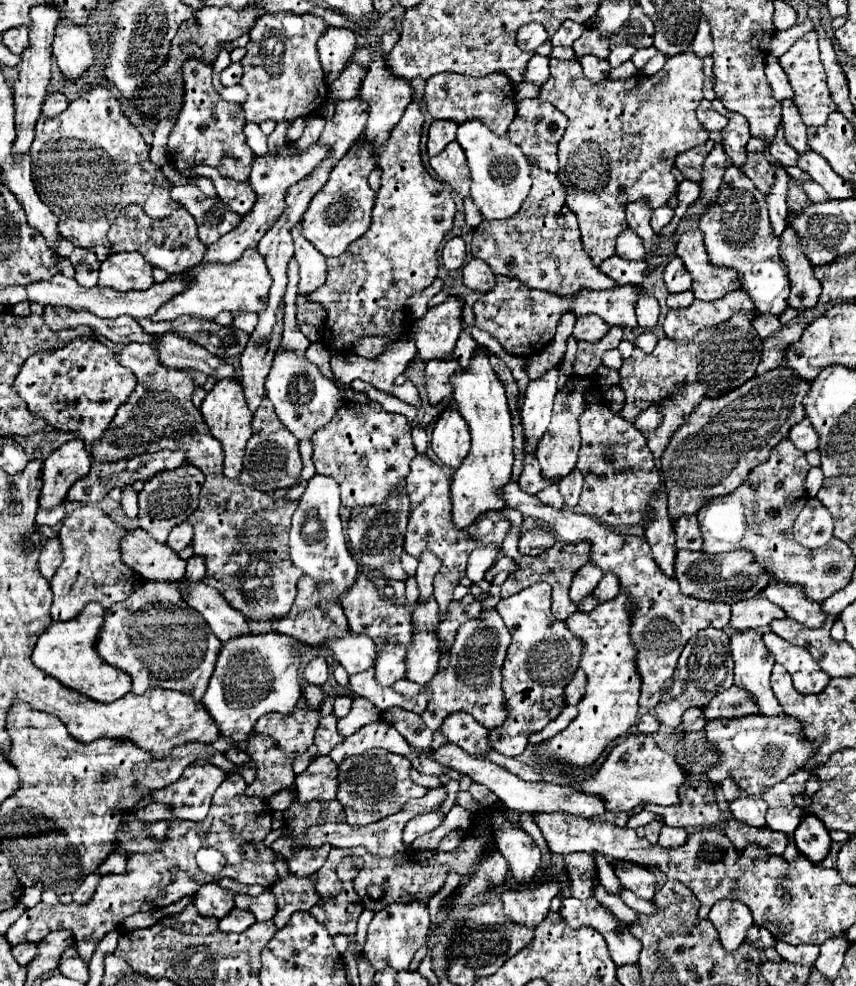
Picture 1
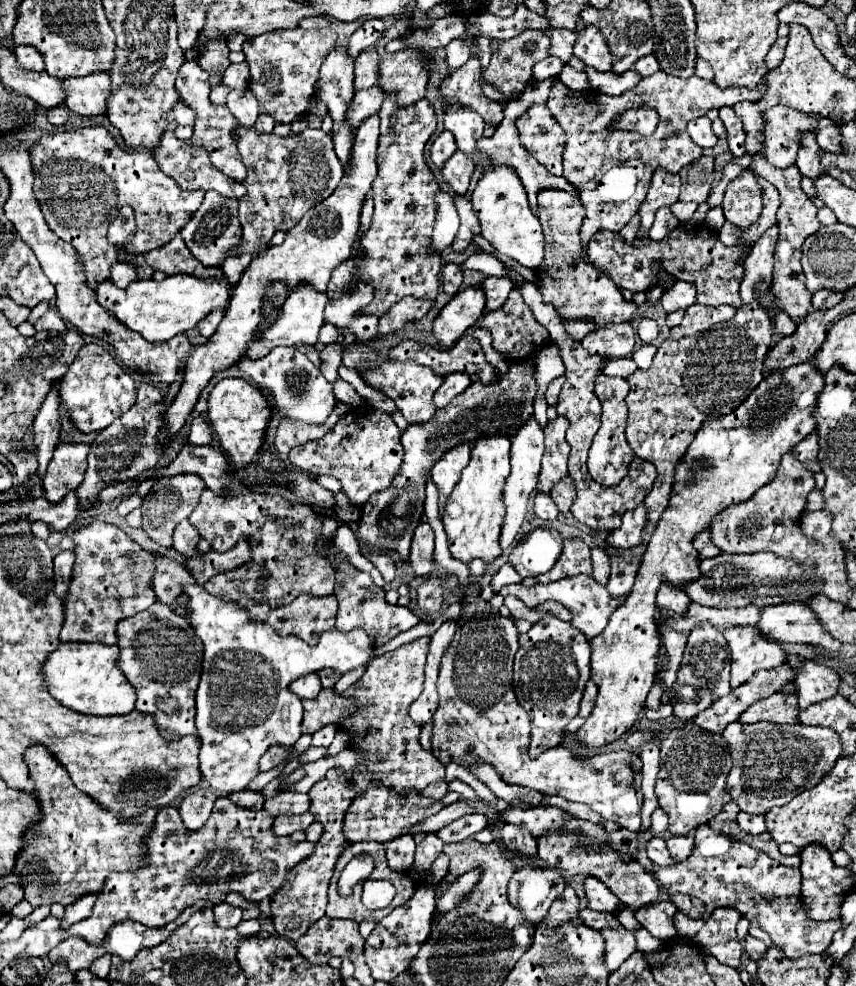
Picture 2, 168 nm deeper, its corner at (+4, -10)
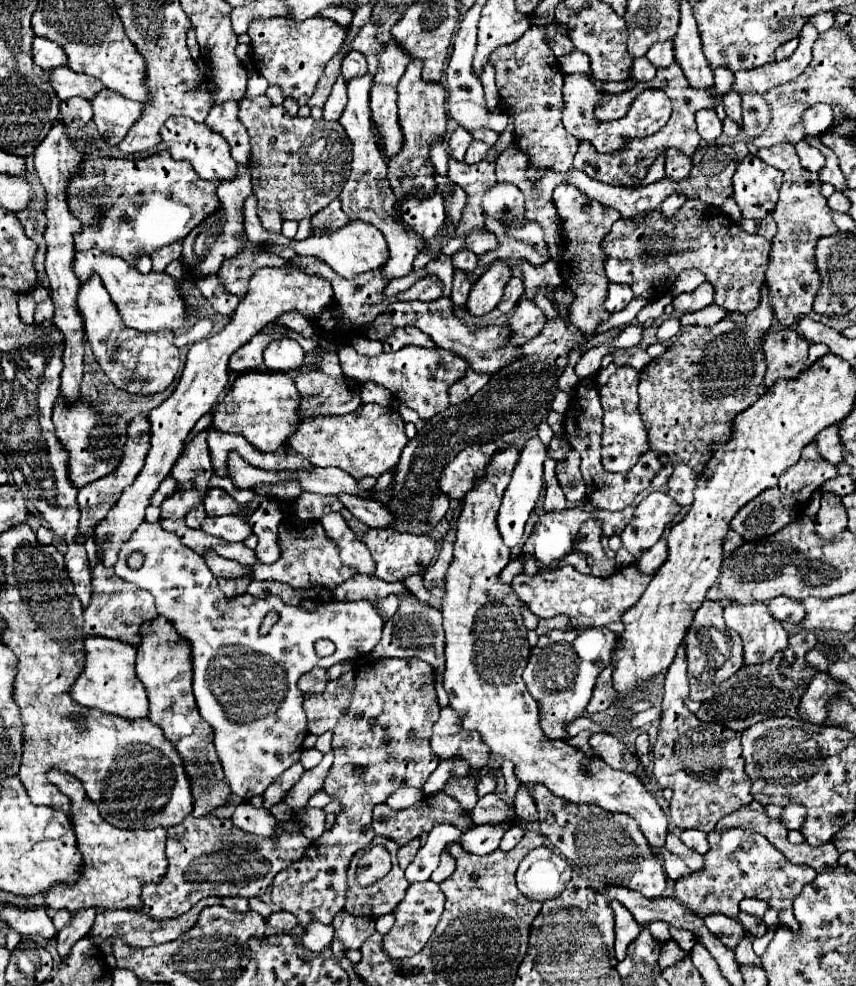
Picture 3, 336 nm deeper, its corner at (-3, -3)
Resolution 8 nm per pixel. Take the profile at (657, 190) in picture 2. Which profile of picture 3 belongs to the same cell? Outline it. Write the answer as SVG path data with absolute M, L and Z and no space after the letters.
M674 147L666 151L666 177L680 181L688 177L690 167L692 167L692 157L684 155L682 151L676 151Z

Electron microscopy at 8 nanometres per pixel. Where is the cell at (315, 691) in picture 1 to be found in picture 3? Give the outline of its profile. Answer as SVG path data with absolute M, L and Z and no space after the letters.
M376 659L376 661L372 661L372 663L366 663L366 665L362 665L362 667L356 667L356 669L348 671L348 673L344 673L340 679L328 681L324 693L318 693L318 695L316 695L316 693L304 694L303 708L304 711L306 711L306 719L308 719L308 733L312 733L312 735L322 735L324 731L332 731L332 735L334 735L334 737L332 737L334 763L332 763L330 773L328 773L328 777L326 777L324 791L326 791L328 795L332 795L336 801L340 801L340 803L344 805L344 811L338 813L334 827L332 827L330 831L324 831L324 833L320 835L320 839L312 841L310 847L306 849L304 857L302 857L300 861L292 863L290 867L286 867L284 871L280 871L280 873L276 875L276 879L274 879L274 883L272 883L272 903L274 903L278 909L282 909L282 911L294 913L294 915L298 917L298 921L300 921L302 927L308 925L308 923L314 921L314 919L318 919L318 921L322 921L322 923L332 923L334 915L336 915L338 911L344 909L344 903L346 903L346 889L348 889L346 871L348 871L348 865L350 865L350 861L352 861L352 855L354 855L356 851L360 851L362 847L370 845L370 841L374 839L374 831L372 831L372 827L370 827L370 825L372 825L372 809L374 809L376 805L380 805L380 803L386 803L386 799L388 799L398 787L416 787L416 789L420 789L420 787L426 783L426 779L430 777L430 773L436 769L438 759L436 759L436 755L434 755L432 749L430 749L430 735L432 735L432 725L434 725L436 719L440 717L440 705L438 705L436 689L434 689L434 671L432 671L432 667L430 667L428 663L424 663L424 661L420 661L420 659Z

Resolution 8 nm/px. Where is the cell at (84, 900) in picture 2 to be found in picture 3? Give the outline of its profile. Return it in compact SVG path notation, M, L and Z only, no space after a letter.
M78 911L74 917L72 917L72 923L68 927L64 927L62 931L58 931L56 935L56 941L58 941L58 953L60 953L60 959L66 959L68 957L68 951L72 949L72 945L76 941L80 941L92 927L94 923L94 917L96 917L96 911Z

